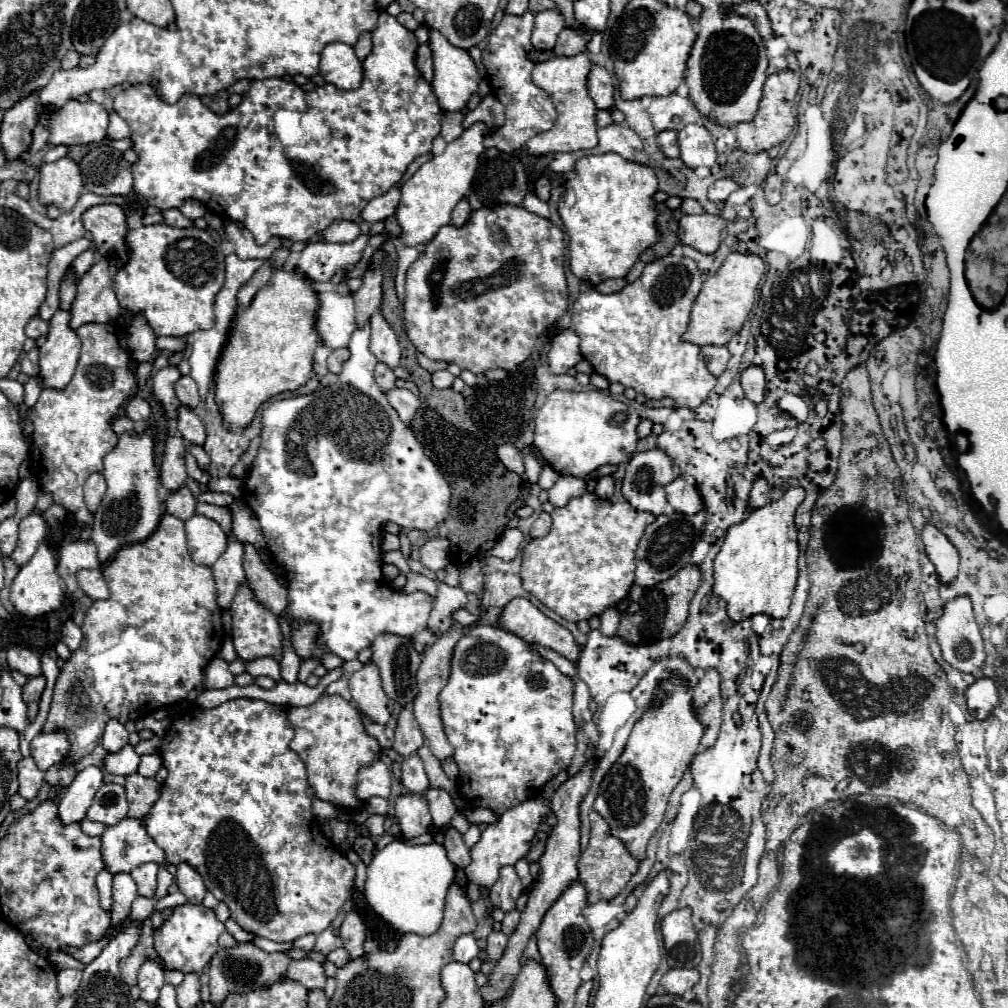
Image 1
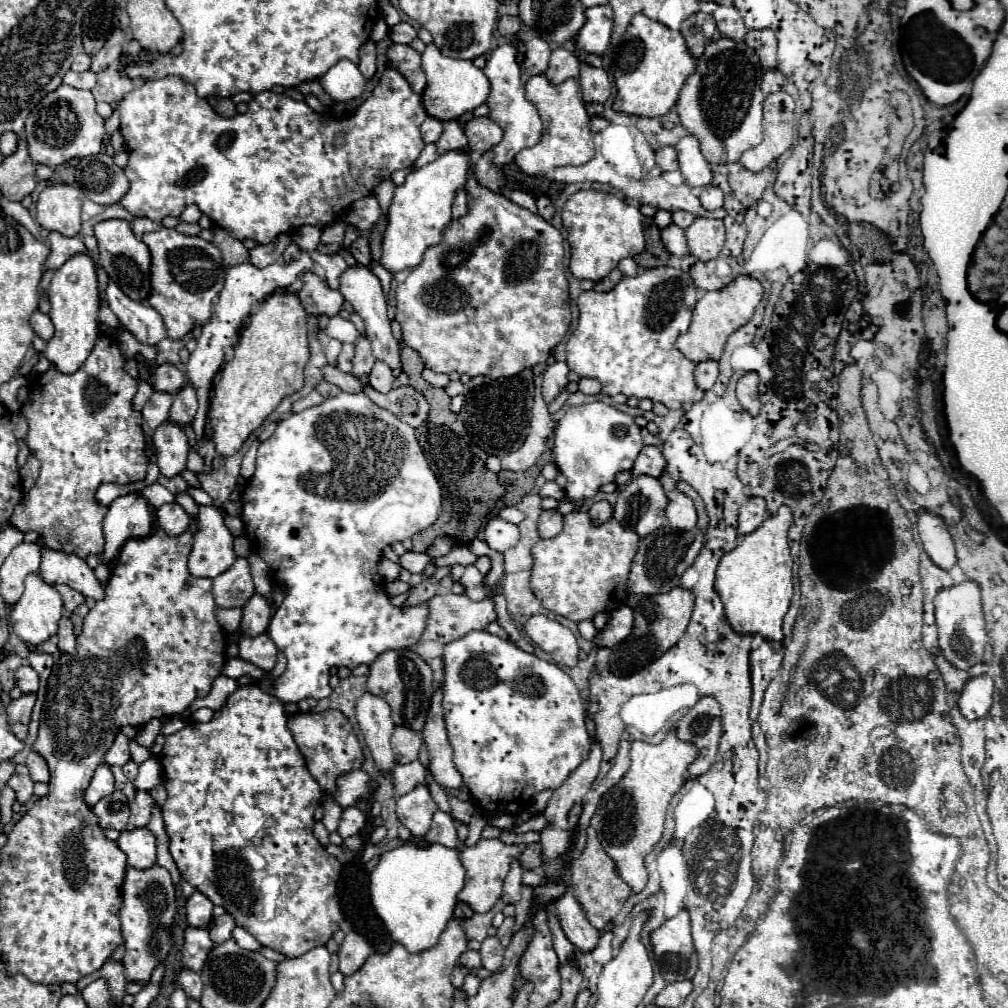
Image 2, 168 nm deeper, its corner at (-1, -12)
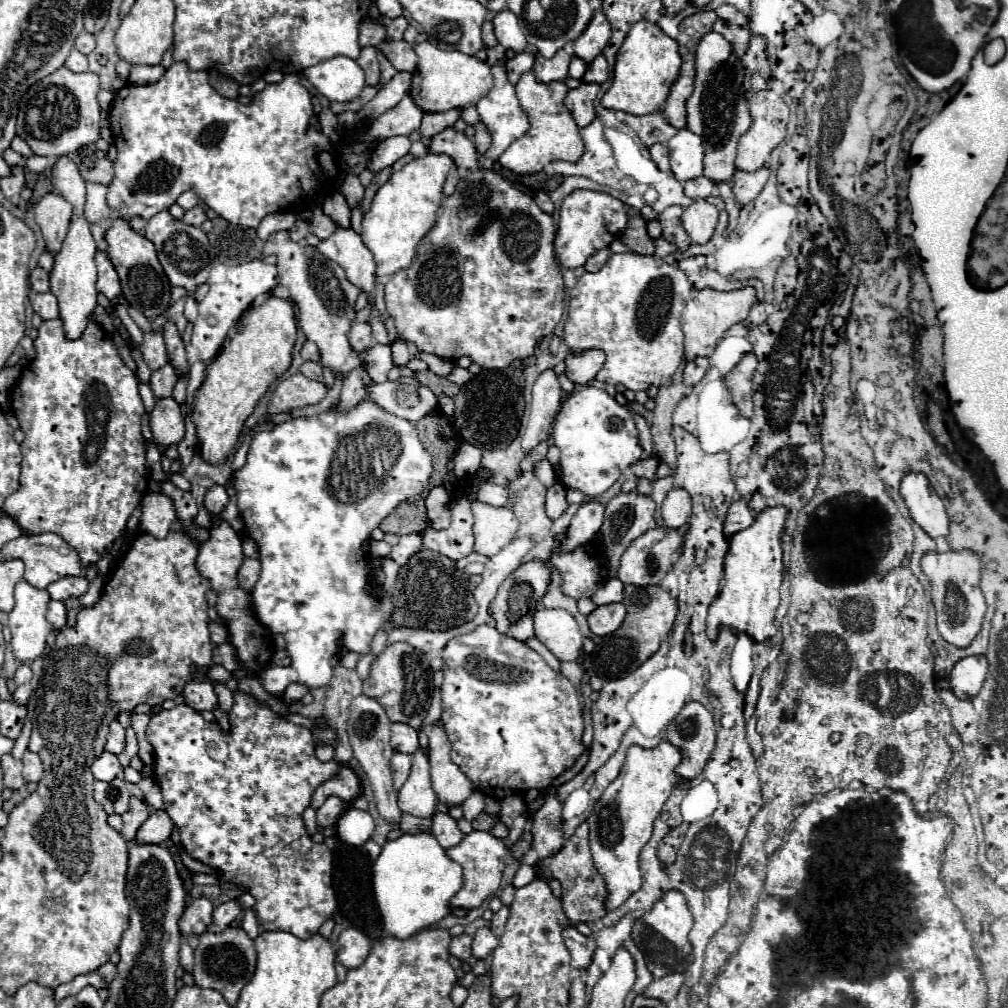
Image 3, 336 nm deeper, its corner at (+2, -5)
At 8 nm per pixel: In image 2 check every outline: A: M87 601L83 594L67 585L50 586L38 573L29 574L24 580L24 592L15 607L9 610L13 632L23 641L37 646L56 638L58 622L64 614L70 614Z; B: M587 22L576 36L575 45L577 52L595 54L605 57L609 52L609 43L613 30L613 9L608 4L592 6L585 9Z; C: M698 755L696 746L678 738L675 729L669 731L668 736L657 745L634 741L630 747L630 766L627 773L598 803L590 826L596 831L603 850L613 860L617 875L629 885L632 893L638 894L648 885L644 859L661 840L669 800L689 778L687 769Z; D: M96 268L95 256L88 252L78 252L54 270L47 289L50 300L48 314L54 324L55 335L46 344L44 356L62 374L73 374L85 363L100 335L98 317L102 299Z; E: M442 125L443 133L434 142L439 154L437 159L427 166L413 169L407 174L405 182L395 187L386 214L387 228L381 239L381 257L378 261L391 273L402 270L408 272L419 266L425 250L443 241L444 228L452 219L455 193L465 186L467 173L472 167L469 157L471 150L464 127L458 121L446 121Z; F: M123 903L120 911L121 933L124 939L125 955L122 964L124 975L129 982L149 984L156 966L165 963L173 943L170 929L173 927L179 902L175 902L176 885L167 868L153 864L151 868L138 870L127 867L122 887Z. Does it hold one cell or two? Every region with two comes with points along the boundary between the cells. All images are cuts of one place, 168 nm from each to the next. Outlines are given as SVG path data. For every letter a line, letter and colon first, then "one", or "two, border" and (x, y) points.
A: two, border (54, 586), (61, 599), (66, 612)
B: one
C: one
D: one
E: two, border (439, 155), (449, 150), (460, 150), (468, 156)
F: one

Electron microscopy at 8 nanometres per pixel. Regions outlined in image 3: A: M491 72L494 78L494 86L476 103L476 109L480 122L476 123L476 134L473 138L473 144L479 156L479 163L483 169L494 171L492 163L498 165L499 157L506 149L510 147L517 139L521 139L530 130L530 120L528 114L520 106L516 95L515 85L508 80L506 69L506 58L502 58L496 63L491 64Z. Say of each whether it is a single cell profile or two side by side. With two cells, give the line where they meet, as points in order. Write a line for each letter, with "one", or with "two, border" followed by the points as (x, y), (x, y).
A: two, border (480, 122), (485, 126), (491, 142), (485, 152), (478, 155)

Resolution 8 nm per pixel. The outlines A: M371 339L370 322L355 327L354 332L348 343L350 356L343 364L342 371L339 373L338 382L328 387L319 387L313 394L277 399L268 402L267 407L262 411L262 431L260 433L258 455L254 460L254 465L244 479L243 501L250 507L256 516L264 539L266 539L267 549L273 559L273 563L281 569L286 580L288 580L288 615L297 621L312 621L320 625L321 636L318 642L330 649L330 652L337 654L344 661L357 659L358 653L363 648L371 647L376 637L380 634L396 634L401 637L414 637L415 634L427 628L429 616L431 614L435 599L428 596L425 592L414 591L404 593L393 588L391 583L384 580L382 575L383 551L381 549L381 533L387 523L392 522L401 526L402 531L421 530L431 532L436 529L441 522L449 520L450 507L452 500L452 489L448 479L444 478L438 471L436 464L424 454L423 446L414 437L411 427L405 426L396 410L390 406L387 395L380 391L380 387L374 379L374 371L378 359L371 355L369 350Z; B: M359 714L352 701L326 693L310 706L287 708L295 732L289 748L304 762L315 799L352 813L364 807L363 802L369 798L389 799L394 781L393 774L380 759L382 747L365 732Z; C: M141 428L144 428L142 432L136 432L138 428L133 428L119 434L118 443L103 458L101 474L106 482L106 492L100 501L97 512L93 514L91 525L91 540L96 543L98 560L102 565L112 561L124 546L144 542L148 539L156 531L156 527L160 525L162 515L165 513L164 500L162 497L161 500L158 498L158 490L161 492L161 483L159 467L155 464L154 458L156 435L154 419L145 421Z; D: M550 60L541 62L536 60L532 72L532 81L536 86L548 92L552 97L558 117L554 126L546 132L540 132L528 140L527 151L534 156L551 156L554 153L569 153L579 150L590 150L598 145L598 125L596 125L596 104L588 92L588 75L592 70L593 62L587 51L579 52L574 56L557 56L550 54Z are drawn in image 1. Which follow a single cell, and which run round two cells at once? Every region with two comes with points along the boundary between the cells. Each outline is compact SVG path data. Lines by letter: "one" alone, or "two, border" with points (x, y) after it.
A: one
B: two, border (379, 759), (363, 767), (357, 774), (355, 793), (363, 801)
C: one
D: one

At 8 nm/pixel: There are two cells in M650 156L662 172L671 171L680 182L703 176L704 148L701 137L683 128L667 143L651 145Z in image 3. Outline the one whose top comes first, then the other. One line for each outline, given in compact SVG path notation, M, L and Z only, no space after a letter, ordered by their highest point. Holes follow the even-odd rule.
M683 128L667 143L671 172L680 182L690 181L703 176L704 148L701 137Z
M655 143L649 150L651 159L658 169L662 172L671 171L669 152L665 143Z

